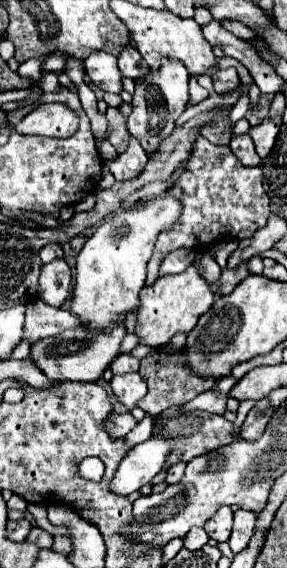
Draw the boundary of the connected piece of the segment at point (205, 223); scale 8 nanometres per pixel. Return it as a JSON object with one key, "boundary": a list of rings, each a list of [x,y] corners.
{"boundary":[[[199,135],[183,165],[181,177],[167,187],[169,193],[181,201],[183,211],[175,225],[161,231],[157,237],[153,257],[147,265],[147,285],[157,279],[161,261],[175,249],[203,249],[223,237],[249,239],[257,229],[265,227],[271,211],[261,179],[261,167],[243,167],[229,147],[211,145]]]}

